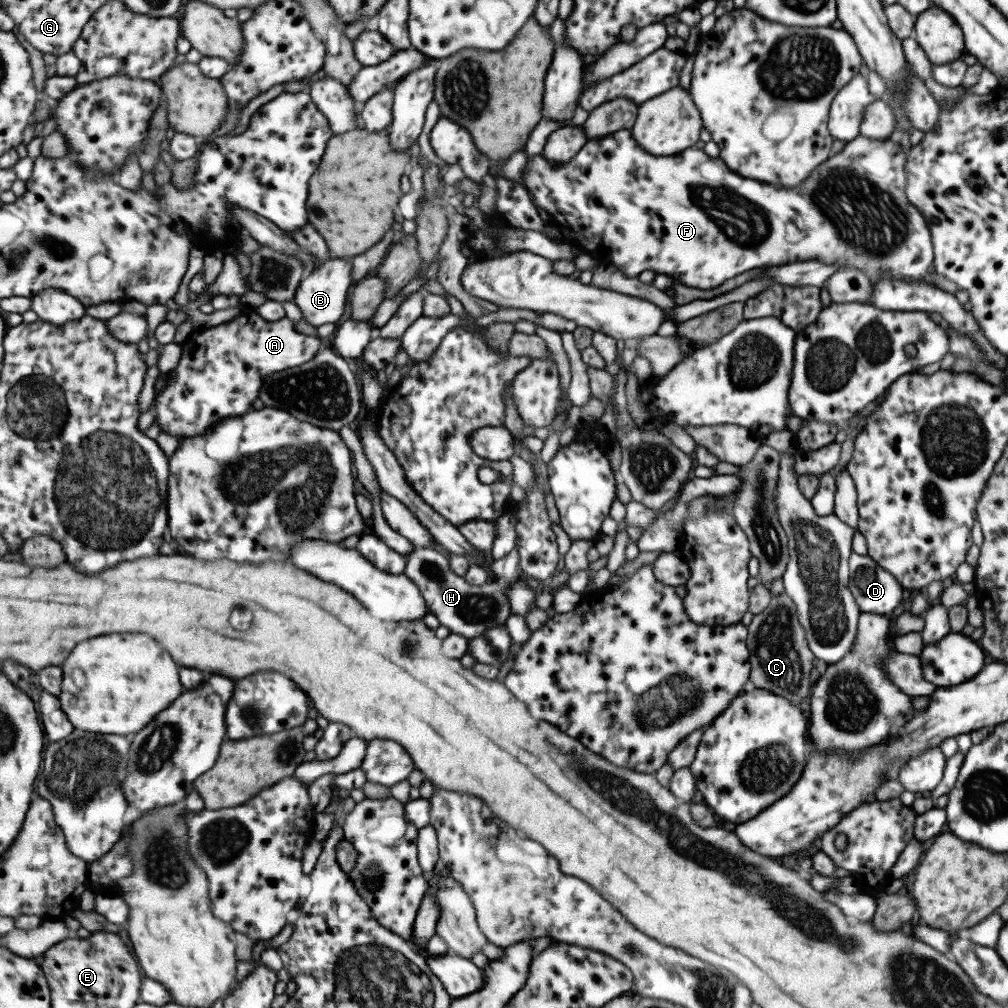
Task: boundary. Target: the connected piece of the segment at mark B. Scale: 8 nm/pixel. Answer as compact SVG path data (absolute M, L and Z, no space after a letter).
M330 258L302 280L293 302L308 323L316 327L329 323L339 325L339 320L343 319L347 310L349 288L353 286L353 271L351 259Z

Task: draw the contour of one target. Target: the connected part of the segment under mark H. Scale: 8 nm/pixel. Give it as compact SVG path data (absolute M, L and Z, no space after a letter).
M518 535L515 538L515 545L510 552L498 559L493 558L481 559L481 557L473 557L469 559L469 564L480 565L485 567L492 573L493 579L482 585L475 585L467 582L465 577L459 576L453 572L450 565L450 555L437 552L434 549L413 549L413 554L407 556L405 559L407 566L405 574L413 582L417 583L417 586L421 589L423 596L425 597L427 606L431 609L431 613L436 615L436 618L440 621L440 624L447 627L450 633L457 633L469 640L480 637L485 631L492 629L496 626L503 626L511 616L511 605L507 596L510 591L510 584L513 581L523 576L523 569L521 568L521 555L519 555L519 548L516 542L518 541Z

